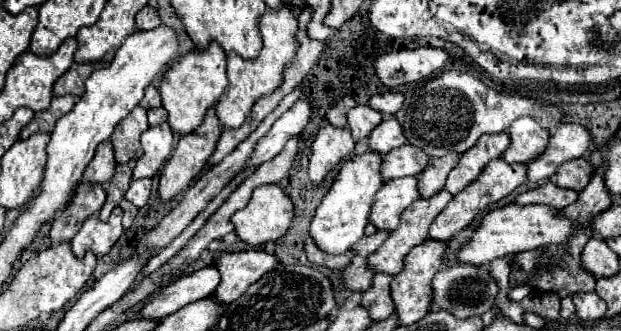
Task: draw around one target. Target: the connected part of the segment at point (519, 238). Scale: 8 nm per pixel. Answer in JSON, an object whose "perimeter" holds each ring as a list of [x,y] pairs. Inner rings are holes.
{"perimeter":[[[511,202],[503,208],[495,208],[489,214],[485,214],[479,230],[461,248],[461,252],[457,254],[457,260],[465,262],[465,264],[479,266],[479,264],[491,262],[495,258],[525,252],[531,248],[543,248],[549,244],[563,244],[563,240],[567,240],[567,236],[571,236],[571,232],[575,232],[575,228],[579,228],[579,224],[575,224],[575,220],[567,220],[567,216],[563,216],[561,210],[555,212],[555,208],[547,208],[543,204],[541,206],[537,206],[537,204],[519,206],[519,204]]]}

